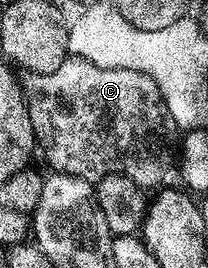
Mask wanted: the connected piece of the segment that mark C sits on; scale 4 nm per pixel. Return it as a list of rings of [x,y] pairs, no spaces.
[[[68,57],[65,58],[59,69],[53,73],[43,73],[42,75],[26,74],[23,79],[23,90],[25,93],[25,104],[31,117],[36,146],[39,148],[40,154],[41,151],[45,154],[45,159],[50,163],[50,168],[54,172],[70,174],[71,177],[85,178],[90,181],[96,181],[108,175],[122,175],[131,181],[135,181],[137,187],[147,191],[174,187],[180,184],[179,146],[181,143],[181,130],[172,117],[171,112],[169,112],[169,107],[164,101],[160,87],[150,76],[141,71],[132,72],[131,69],[103,69],[92,64],[91,61]]]

